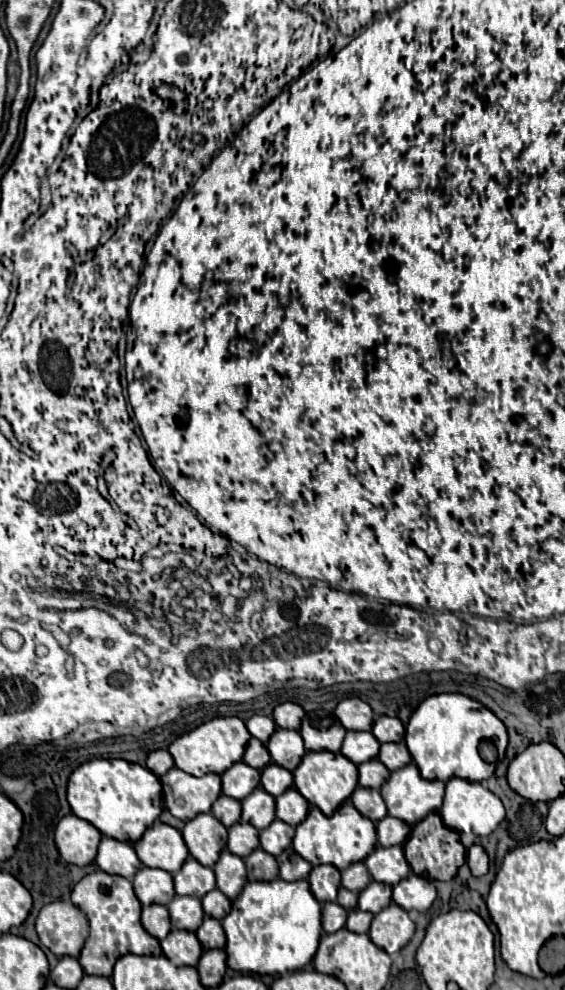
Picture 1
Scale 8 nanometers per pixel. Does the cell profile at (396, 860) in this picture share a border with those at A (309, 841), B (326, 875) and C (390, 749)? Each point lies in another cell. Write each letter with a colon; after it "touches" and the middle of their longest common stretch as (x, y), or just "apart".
A: touches (369, 853)
B: apart
C: apart

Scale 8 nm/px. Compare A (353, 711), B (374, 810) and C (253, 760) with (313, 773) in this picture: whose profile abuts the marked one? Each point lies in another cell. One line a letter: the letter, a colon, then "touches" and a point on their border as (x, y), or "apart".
A: apart
B: touches (353, 791)
C: apart

